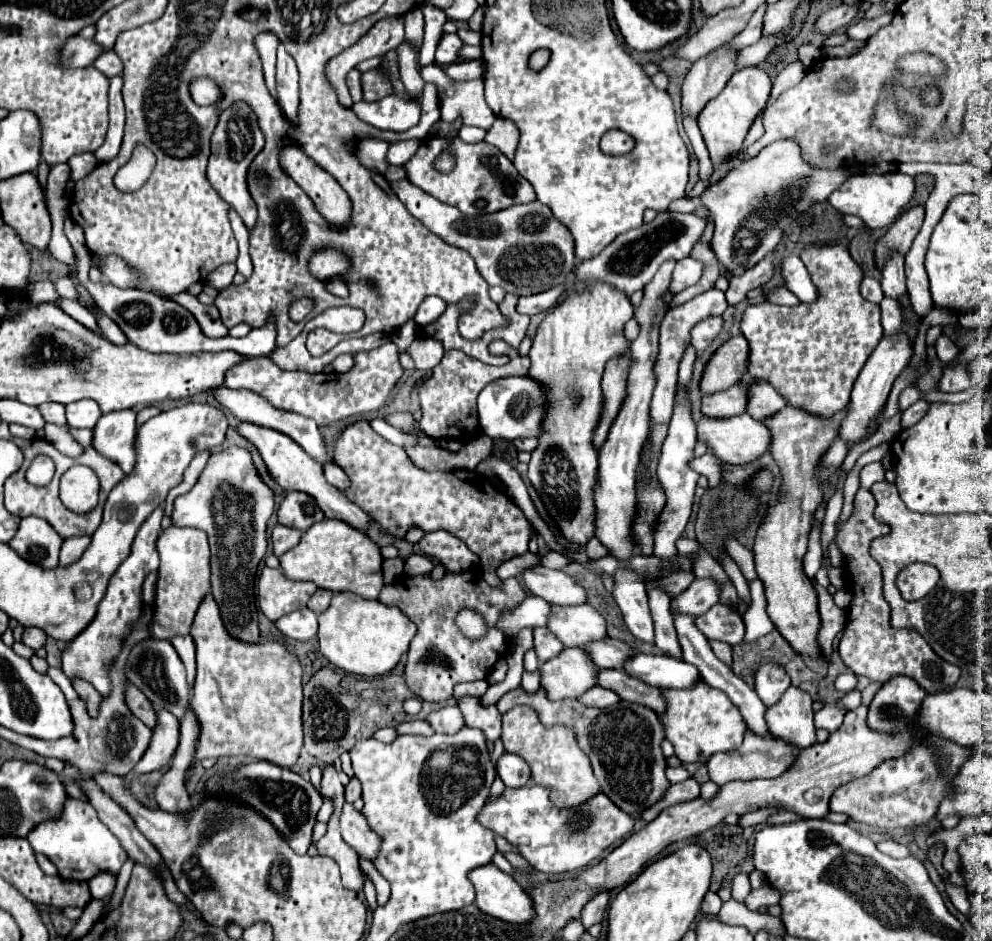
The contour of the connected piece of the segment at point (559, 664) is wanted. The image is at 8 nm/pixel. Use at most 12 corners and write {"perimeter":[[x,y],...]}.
{"perimeter":[[581,647],[539,667],[549,701],[577,699],[599,667]]}

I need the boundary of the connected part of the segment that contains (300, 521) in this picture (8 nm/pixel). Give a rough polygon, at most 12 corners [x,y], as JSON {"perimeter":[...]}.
{"perimeter":[[289,491],[277,509],[283,525],[309,529],[323,511],[307,493]]}

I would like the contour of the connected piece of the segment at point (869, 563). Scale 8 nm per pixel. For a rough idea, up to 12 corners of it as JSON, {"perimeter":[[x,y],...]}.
{"perimeter":[[859,487],[837,533],[853,593],[839,655],[855,675],[904,675],[927,693],[961,671],[913,629],[889,625],[869,543],[886,535]]}

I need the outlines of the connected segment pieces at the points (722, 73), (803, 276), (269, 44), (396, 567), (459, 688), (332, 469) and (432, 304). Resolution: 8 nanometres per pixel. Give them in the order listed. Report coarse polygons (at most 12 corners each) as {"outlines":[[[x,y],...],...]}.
{"outlines":[[[727,43],[693,63],[683,109],[697,117],[737,69]],[[793,253],[779,261],[785,287],[811,303],[817,299],[805,265]],[[259,33],[255,49],[263,63],[265,83],[277,97],[275,59],[279,39],[273,33]],[[383,559],[385,583],[403,573],[403,559]],[[485,679],[457,683],[453,697],[481,697],[489,683]],[[337,463],[323,467],[325,479],[339,491],[349,489],[349,477]],[[425,297],[415,313],[415,323],[427,325],[445,311],[445,301]]]}

